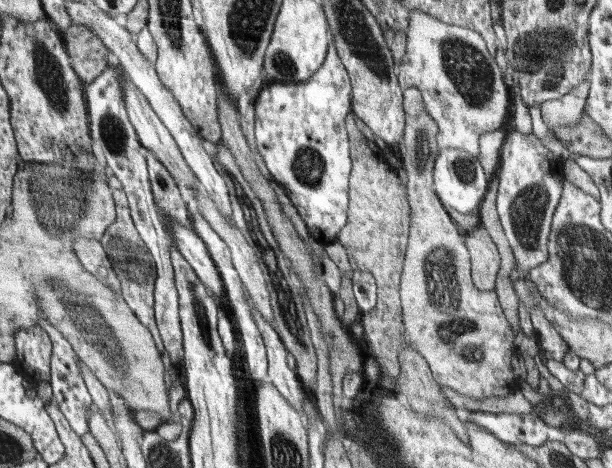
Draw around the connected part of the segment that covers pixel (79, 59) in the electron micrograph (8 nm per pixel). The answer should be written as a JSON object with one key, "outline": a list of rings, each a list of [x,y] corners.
{"outline":[[[72,23],[64,34],[72,67],[87,85],[107,69],[113,58],[111,50],[95,31],[85,25]]]}

